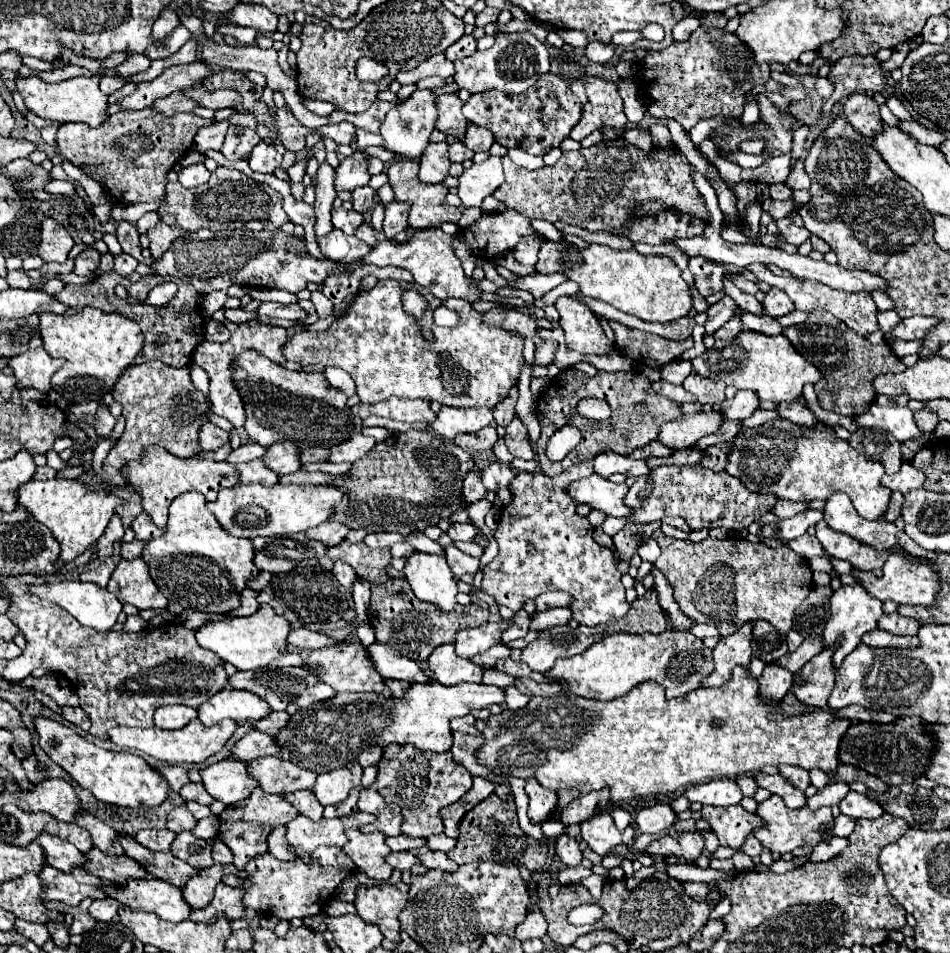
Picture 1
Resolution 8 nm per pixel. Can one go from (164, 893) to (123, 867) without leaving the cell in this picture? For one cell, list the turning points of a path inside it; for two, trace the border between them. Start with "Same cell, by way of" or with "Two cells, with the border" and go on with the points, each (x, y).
Two cells, with the border (117, 886), (126, 885), (126, 883), (129, 880), (148, 878), (148, 875)

